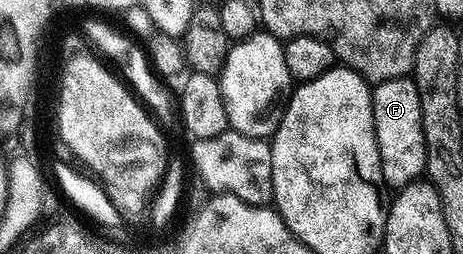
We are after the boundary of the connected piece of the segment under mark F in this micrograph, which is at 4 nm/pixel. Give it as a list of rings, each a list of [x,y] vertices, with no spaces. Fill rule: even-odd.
[[[410,75],[389,78],[372,87],[371,101],[384,185],[391,190],[404,188],[427,171],[425,130],[421,122],[421,98],[417,94],[417,86]]]

